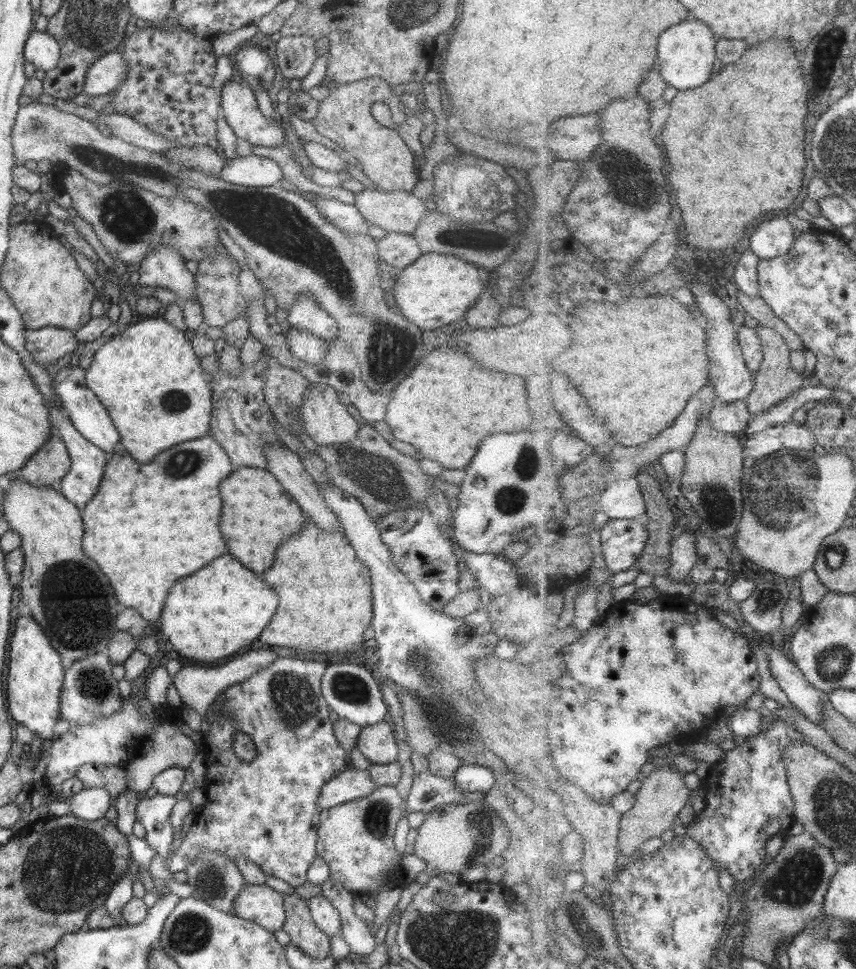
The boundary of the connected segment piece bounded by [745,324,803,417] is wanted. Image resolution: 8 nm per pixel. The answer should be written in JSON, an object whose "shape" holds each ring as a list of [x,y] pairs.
{"shape":[[[762,325],[756,326],[757,334],[764,345],[764,362],[756,374],[756,387],[751,396],[745,400],[753,417],[763,415],[769,409],[782,403],[788,396],[803,390],[803,377],[796,372],[792,365],[792,350],[784,342],[784,337],[773,328]]]}

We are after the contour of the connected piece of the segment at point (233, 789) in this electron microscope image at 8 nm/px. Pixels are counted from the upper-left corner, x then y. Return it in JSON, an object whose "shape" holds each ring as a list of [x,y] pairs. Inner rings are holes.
{"shape":[[[278,657],[247,680],[223,690],[218,718],[211,720],[210,729],[198,746],[206,766],[203,786],[205,802],[202,809],[198,808],[200,812],[195,813],[195,822],[182,834],[177,851],[166,858],[164,864],[171,873],[183,871],[193,858],[197,858],[199,849],[211,849],[221,856],[226,855],[229,860],[246,856],[260,869],[263,877],[272,876],[292,887],[306,882],[307,870],[316,858],[315,845],[321,812],[317,809],[317,796],[321,786],[345,766],[345,751],[335,738],[332,723],[327,717],[330,708],[320,691],[320,680],[326,667],[327,663],[322,658],[308,661]],[[239,731],[246,734],[255,746],[255,756],[251,762],[243,762],[233,752],[233,736]]]}

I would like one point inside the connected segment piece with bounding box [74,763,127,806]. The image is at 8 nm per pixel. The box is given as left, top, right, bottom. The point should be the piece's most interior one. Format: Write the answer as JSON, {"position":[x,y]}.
{"position":[112,778]}

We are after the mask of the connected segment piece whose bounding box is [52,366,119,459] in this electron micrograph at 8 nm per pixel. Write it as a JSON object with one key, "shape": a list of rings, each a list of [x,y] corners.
{"shape":[[[65,367],[52,370],[52,387],[57,396],[59,396],[60,405],[65,408],[72,425],[75,430],[81,434],[93,446],[100,448],[109,459],[113,452],[118,449],[116,428],[113,426],[112,420],[109,420],[109,415],[97,397],[91,392],[84,381],[84,370],[77,367]]]}

